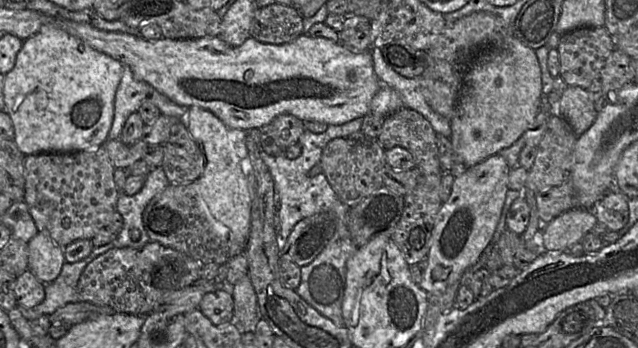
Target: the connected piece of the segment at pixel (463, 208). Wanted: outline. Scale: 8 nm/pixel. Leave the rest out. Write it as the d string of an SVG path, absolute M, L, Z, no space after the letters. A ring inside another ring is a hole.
M497 153L454 178L450 195L436 215L427 266L418 284L428 295L443 293L449 285L459 282L465 270L478 261L499 221L508 191L509 171L506 160Z

